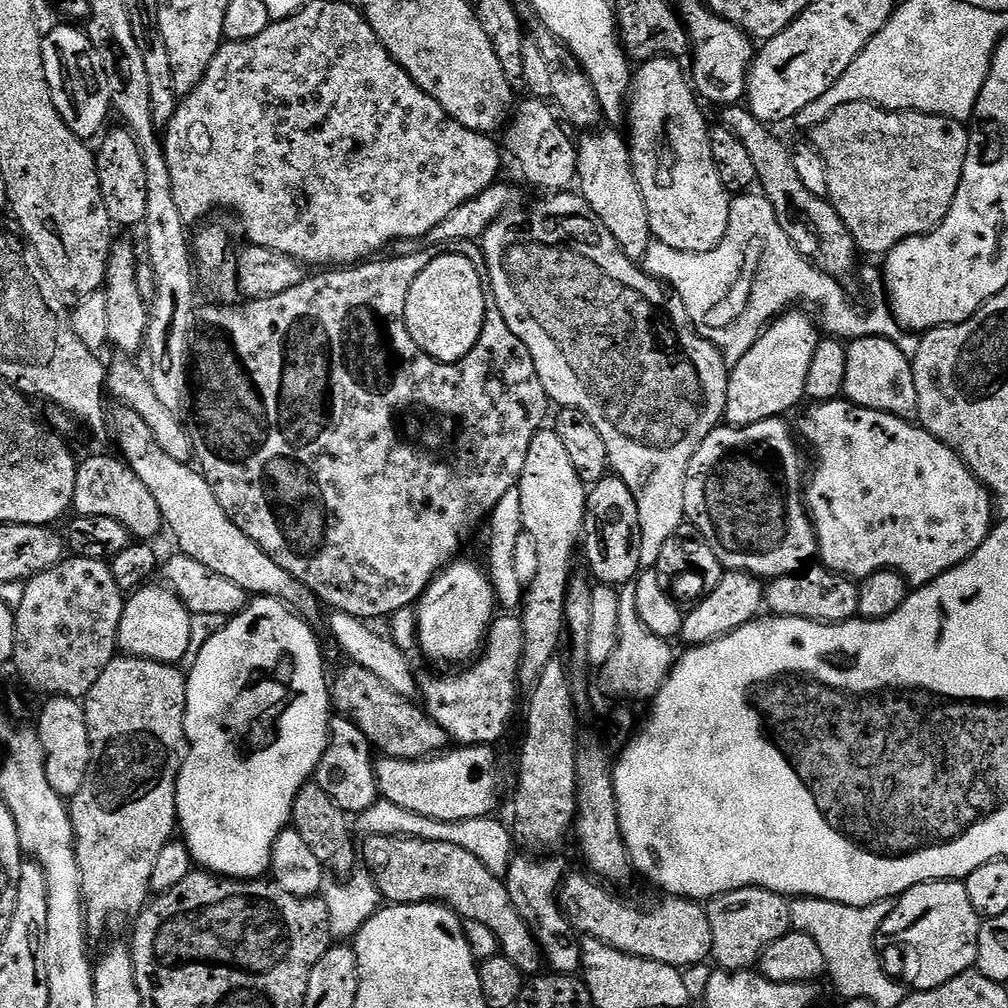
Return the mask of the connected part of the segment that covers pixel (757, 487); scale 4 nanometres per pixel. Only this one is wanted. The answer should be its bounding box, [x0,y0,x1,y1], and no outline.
[684,418,817,578]

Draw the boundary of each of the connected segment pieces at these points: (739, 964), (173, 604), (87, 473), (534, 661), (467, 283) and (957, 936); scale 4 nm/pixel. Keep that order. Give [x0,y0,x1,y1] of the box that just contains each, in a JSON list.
[[707,888,790,970],[117,585,193,665],[72,456,165,540],[519,427,589,687],[404,252,488,364],[880,880,982,990]]

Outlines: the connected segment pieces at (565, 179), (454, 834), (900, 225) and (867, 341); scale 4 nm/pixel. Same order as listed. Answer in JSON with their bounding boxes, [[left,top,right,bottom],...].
[[505,98,577,192],[358,800,513,877],[814,102,970,257],[843,337,918,417]]

